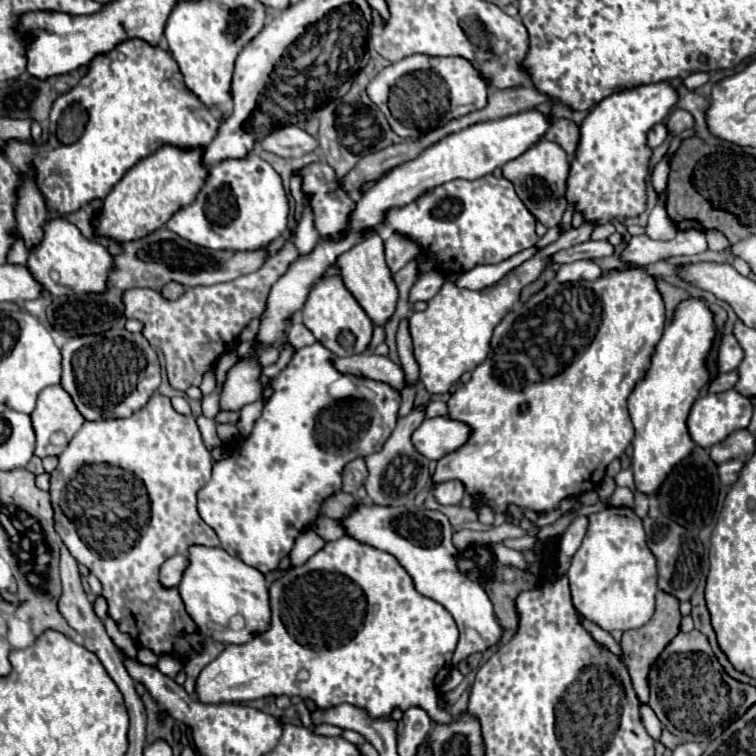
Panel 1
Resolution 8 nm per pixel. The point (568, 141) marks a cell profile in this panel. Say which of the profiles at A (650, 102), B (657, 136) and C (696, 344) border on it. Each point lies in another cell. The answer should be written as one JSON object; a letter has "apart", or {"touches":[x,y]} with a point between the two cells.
{"A":{"touches":[577,141]},"B":"apart","C":"apart"}

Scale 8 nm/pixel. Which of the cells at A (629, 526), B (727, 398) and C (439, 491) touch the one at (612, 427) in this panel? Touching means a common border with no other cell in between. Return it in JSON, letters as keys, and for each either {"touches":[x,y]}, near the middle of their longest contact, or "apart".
{"A":"apart","B":"apart","C":{"touches":[452,479]}}

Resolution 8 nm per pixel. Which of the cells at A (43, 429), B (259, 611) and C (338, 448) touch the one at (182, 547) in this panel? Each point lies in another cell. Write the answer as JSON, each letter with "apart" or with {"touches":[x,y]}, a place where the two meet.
{"A":{"touches":[71,438]},"B":{"touches":[177,586]},"C":{"touches":[198,511]}}

